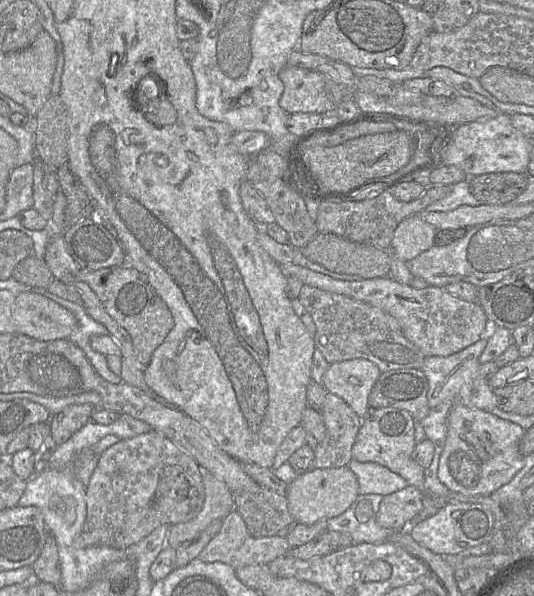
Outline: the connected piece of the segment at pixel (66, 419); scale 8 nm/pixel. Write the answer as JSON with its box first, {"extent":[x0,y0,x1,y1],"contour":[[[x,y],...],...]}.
{"extent":[48,404,94,445],"contour":[[[74,404],[52,415],[48,423],[56,445],[65,443],[74,433],[88,423],[94,409],[91,404]]]}

